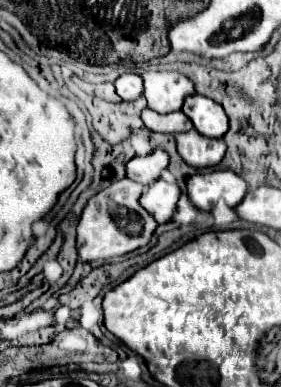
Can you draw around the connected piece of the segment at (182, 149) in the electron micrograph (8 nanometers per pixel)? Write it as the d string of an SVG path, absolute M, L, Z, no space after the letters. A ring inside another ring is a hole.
M196 129L178 133L174 137L180 157L192 167L214 167L226 153L226 143L222 139L208 139Z

